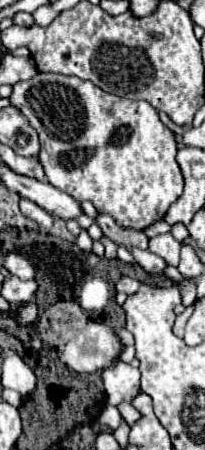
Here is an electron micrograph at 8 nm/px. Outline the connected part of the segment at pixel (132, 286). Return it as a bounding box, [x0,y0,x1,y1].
[117,276,139,294]

